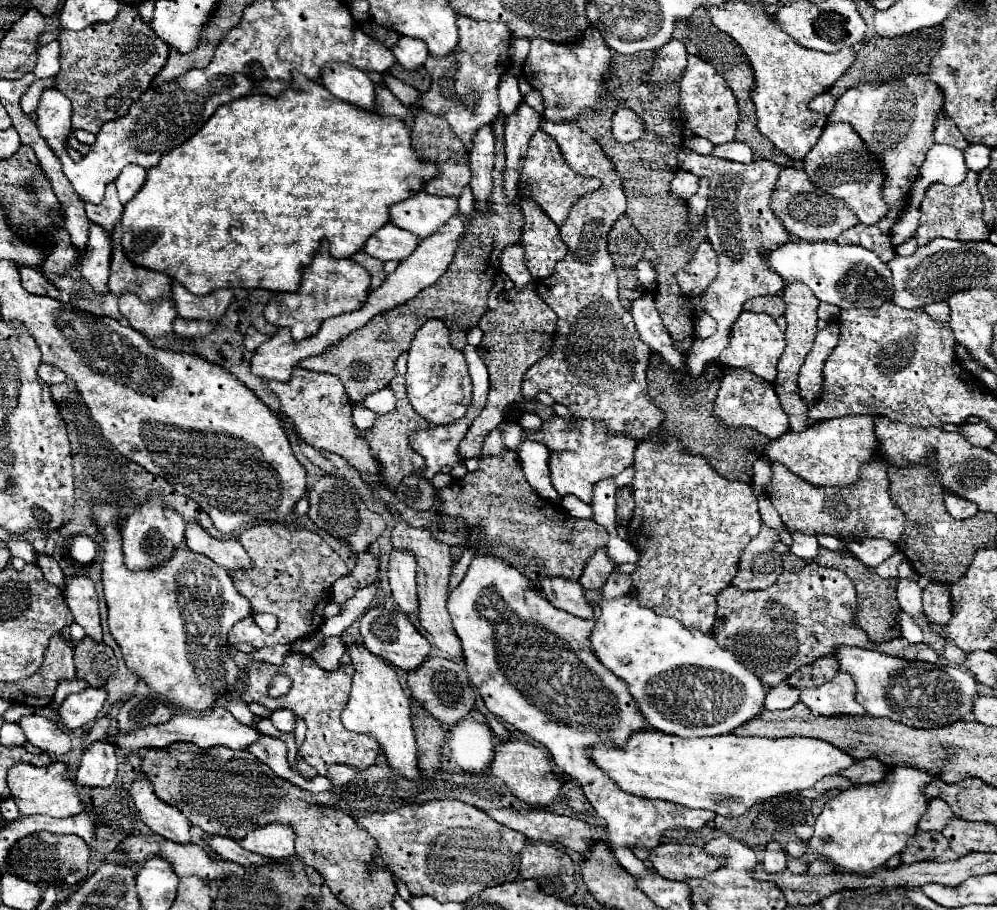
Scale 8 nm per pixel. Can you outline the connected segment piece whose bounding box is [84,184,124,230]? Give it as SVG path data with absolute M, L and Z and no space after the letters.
M108 184L104 200L100 204L84 202L84 208L86 208L86 216L90 222L96 222L96 224L104 226L106 230L114 230L114 226L120 222L124 206L120 204L120 200L116 196L116 186Z

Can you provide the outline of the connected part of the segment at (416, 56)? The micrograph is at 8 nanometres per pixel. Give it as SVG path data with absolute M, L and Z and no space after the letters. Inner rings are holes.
M400 36L392 52L406 70L420 70L424 62L428 60L428 48L424 46L424 42L416 38L408 38L408 36Z

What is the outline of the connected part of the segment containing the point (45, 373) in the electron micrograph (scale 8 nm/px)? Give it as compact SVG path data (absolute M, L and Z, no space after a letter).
M42 362L40 368L38 368L38 376L40 376L40 380L44 380L48 386L66 382L66 374L64 374L64 372L60 372L60 370L56 370L56 366L48 366L48 364L44 364L44 362Z

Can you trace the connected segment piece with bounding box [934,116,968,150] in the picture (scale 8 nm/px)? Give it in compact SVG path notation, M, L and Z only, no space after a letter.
M946 116L946 120L936 120L934 140L938 144L952 144L952 146L956 146L960 150L964 150L968 146L968 142L964 140L964 136L958 132L958 128L952 122L952 118L948 118L948 116Z

